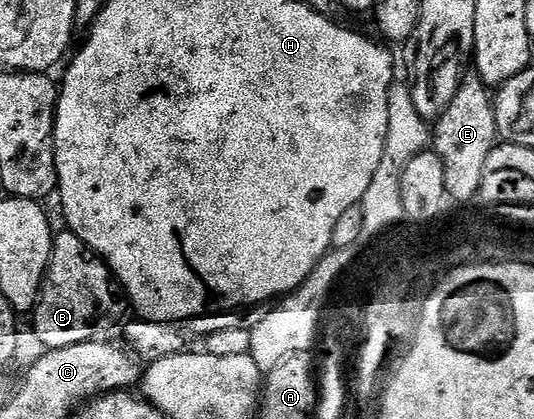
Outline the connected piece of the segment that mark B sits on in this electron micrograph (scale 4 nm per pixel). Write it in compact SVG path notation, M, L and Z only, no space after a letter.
M63 229L60 235L58 232L51 241L49 265L33 312L35 339L40 348L48 351L65 349L69 345L81 345L90 339L106 336L106 331L124 318L124 300L121 295L119 300L118 294L120 292L111 270L87 248L85 241L81 241L81 237L74 235L70 229Z

